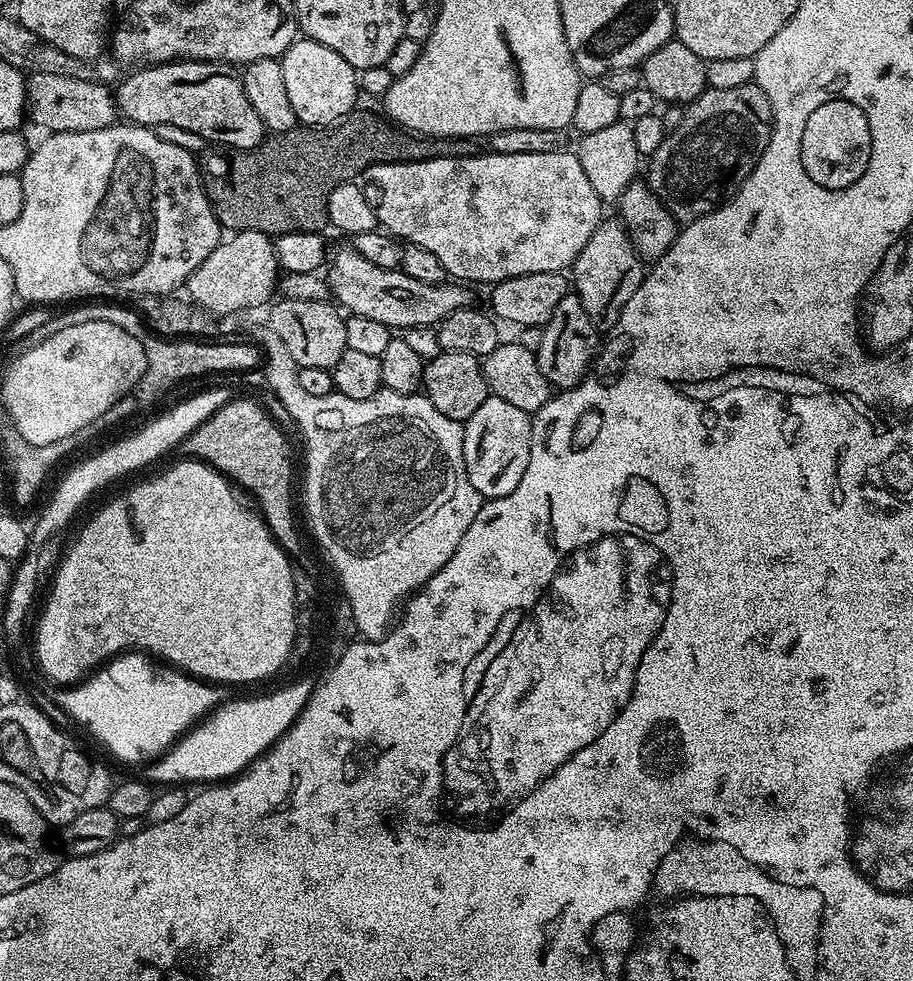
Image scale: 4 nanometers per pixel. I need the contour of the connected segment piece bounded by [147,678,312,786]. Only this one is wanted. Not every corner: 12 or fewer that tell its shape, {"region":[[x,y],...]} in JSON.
{"region":[[311,681],[229,699],[147,765],[156,786],[223,782],[300,717]]}

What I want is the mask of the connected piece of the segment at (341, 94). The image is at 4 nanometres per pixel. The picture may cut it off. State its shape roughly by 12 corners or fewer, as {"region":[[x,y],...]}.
{"region":[[298,38],[279,57],[301,125],[357,107],[358,72],[322,42]]}

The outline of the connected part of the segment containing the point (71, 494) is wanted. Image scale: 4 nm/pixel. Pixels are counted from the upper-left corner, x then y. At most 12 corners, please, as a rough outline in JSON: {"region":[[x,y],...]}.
{"region":[[208,388],[68,472],[37,545],[111,480],[179,445],[228,403]]}

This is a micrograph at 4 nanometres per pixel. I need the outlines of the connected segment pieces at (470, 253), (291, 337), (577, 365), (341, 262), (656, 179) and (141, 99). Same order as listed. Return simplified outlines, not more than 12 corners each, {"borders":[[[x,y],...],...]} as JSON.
{"borders":[[[575,151],[374,164],[379,227],[456,282],[564,272]],[[280,298],[268,310],[297,368],[331,370],[348,349],[328,300]],[[564,296],[536,351],[553,389],[584,381],[598,355],[594,322]],[[351,246],[326,279],[341,309],[393,330],[439,325],[469,303]],[[755,82],[707,87],[647,161],[677,221],[742,186],[771,137]],[[215,60],[140,66],[114,88],[125,121],[256,148],[243,79]]]}

